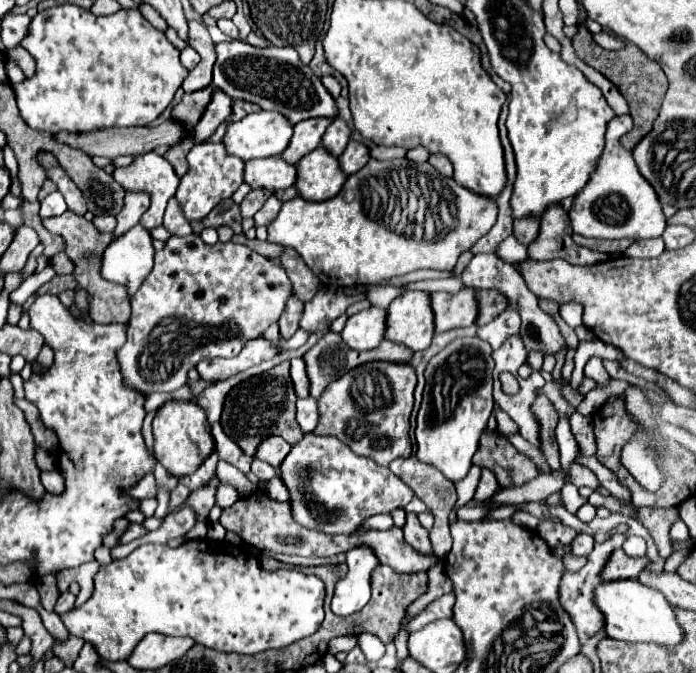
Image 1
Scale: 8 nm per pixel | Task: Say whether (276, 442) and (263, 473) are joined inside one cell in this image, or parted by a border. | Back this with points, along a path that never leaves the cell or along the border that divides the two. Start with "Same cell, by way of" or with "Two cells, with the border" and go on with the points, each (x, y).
Two cells, with the border (255, 457), (258, 458), (258, 460), (263, 460), (264, 462), (267, 462), (268, 464), (271, 464), (274, 468), (278, 469)

